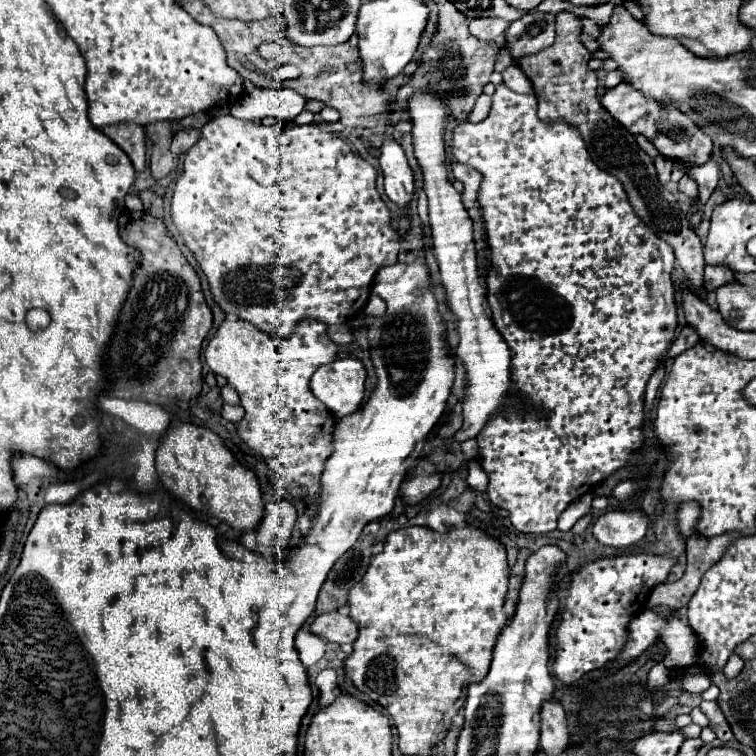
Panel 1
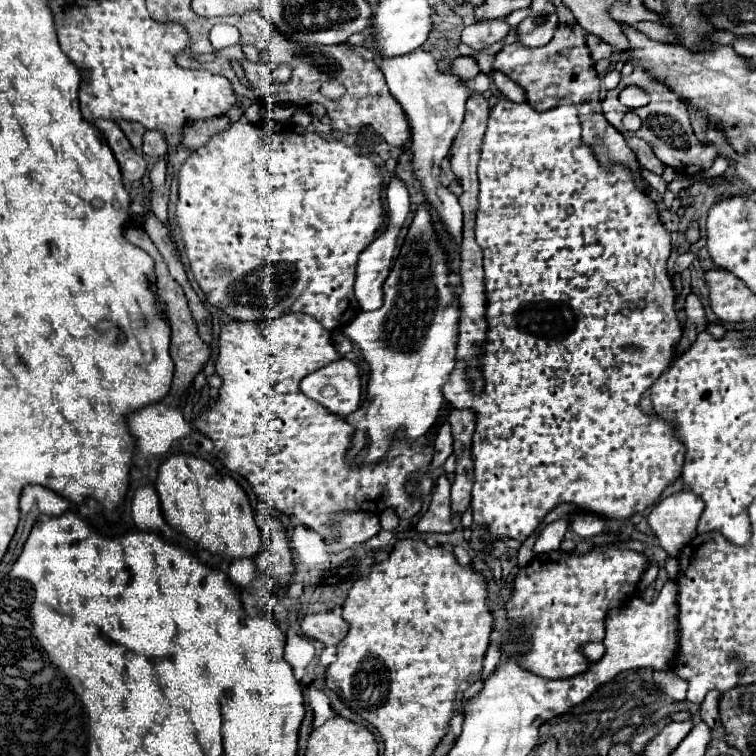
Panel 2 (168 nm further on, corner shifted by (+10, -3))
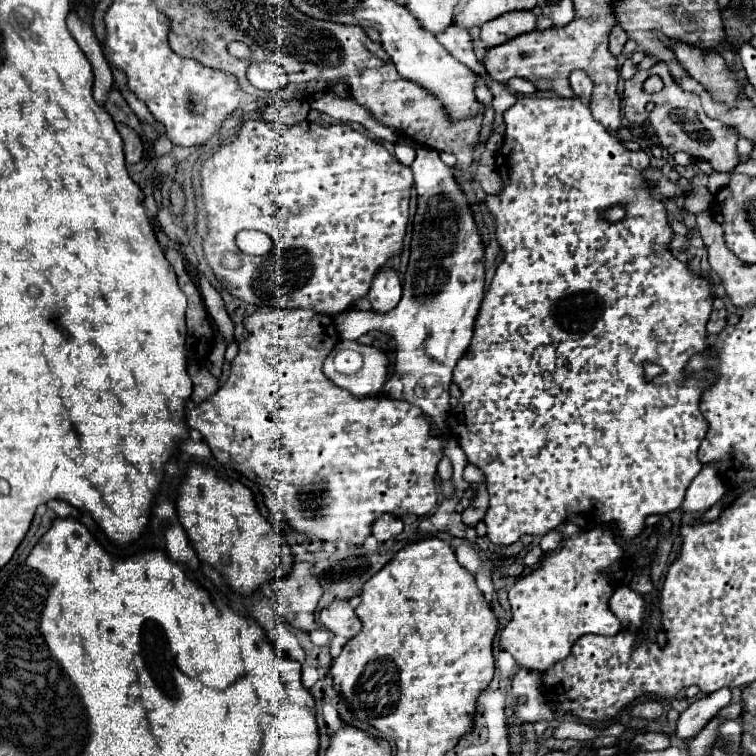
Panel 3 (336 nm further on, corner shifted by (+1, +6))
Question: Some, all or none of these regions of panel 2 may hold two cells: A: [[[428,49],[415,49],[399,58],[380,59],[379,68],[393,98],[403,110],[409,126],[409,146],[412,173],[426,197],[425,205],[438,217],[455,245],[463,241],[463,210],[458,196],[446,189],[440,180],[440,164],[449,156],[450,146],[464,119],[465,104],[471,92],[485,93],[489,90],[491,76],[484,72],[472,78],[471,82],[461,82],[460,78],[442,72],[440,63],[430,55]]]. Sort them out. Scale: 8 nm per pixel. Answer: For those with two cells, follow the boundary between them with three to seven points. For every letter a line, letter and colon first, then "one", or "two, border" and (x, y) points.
A: one

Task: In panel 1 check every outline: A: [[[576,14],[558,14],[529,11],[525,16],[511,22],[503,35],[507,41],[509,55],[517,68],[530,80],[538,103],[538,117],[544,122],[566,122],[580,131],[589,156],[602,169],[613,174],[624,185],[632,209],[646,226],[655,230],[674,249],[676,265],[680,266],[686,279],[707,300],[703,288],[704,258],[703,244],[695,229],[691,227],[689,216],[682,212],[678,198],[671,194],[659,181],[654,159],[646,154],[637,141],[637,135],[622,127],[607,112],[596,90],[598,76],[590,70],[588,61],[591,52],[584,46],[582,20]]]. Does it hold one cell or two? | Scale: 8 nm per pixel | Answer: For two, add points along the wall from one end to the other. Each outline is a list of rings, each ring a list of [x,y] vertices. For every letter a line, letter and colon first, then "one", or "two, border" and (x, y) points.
A: two, border (556, 16), (554, 41), (540, 51), (520, 55), (514, 59)

